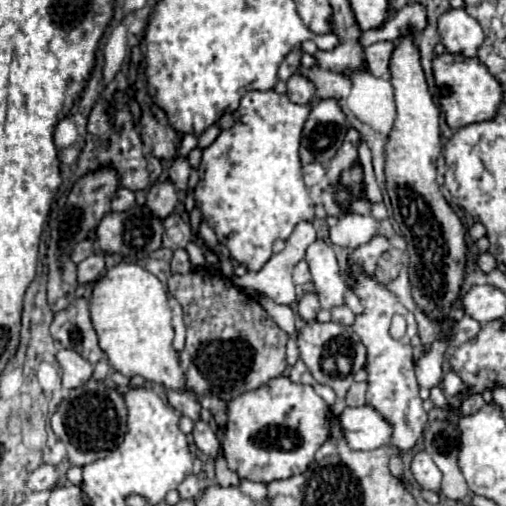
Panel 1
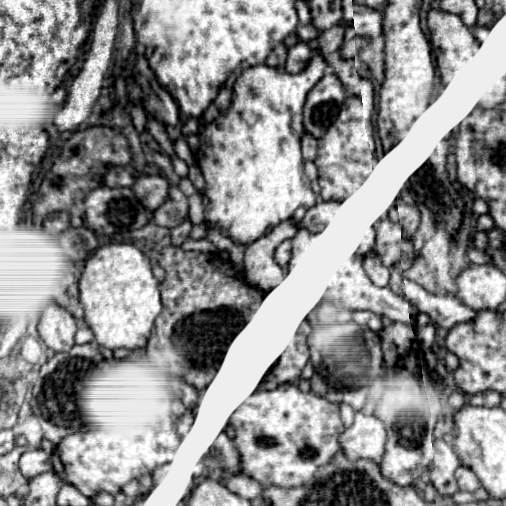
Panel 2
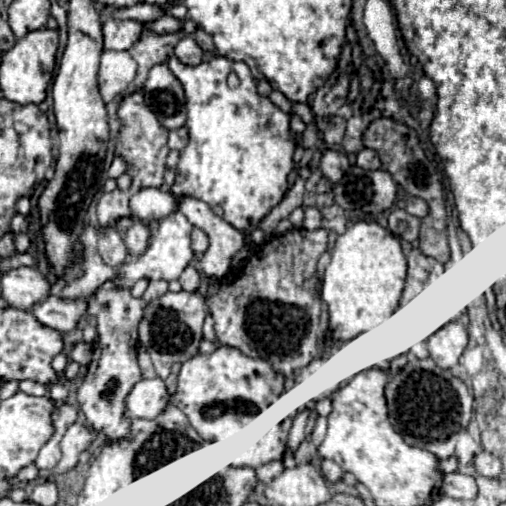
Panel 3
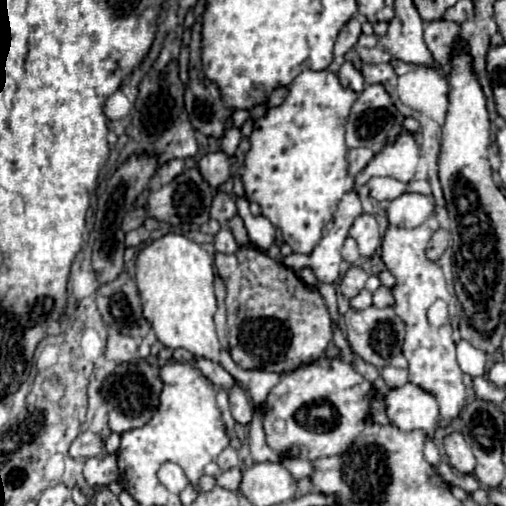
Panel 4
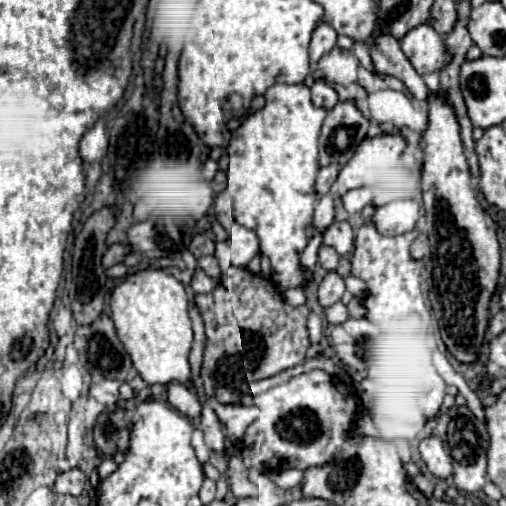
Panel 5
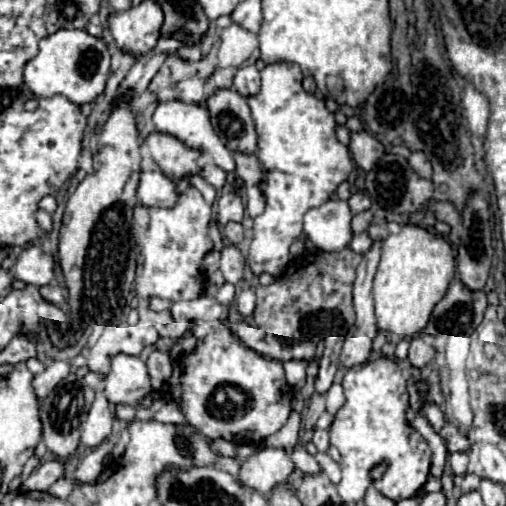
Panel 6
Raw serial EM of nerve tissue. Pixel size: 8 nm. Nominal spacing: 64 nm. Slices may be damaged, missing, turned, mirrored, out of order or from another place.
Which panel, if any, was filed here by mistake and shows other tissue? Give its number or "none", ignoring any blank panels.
none

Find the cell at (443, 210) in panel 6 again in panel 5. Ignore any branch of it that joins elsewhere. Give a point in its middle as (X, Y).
(116, 253)

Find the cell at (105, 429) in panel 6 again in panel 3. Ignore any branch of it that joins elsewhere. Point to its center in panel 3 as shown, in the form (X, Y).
(76, 439)

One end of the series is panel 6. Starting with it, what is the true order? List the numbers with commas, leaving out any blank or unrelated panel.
6, 5, 4, 1, 3, 2

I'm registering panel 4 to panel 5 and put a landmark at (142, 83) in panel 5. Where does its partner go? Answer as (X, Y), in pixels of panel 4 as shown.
(167, 45)

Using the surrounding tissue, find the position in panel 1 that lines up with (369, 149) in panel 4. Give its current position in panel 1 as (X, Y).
(318, 168)

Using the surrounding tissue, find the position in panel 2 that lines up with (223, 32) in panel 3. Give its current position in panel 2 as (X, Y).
(260, 40)

